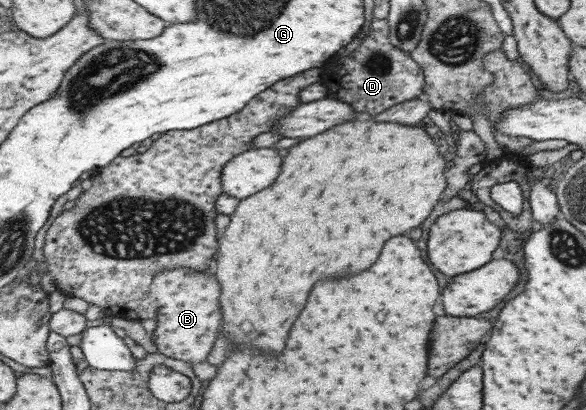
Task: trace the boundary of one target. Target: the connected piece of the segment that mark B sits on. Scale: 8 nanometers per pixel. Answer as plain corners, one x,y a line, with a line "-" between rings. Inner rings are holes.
189,267
163,271
153,279
154,301
158,303
157,326
151,342
158,353
187,362
203,362
213,351
223,325
223,287
212,271
197,273

